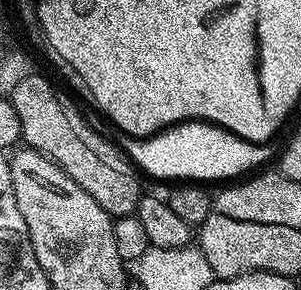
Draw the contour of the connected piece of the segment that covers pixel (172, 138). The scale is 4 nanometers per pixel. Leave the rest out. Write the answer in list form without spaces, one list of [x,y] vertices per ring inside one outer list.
[[[196,120],[168,127],[147,138],[133,138],[130,143],[129,150],[127,149],[128,157],[146,175],[149,173],[153,178],[192,180],[197,184],[210,184],[209,182],[217,182],[220,178],[229,178],[225,180],[240,179],[243,175],[260,169],[262,167],[260,165],[265,163],[273,154],[272,145],[268,143],[254,143],[239,137],[238,134],[232,134],[230,130],[225,130],[222,126],[214,126],[208,122]]]

